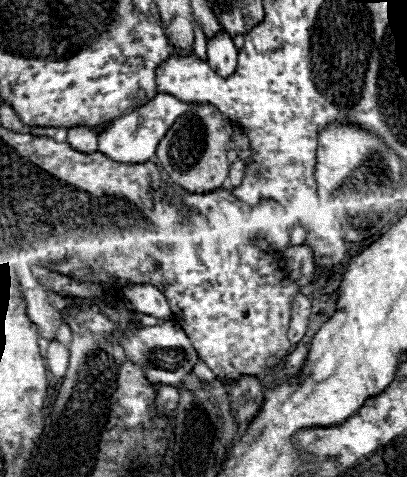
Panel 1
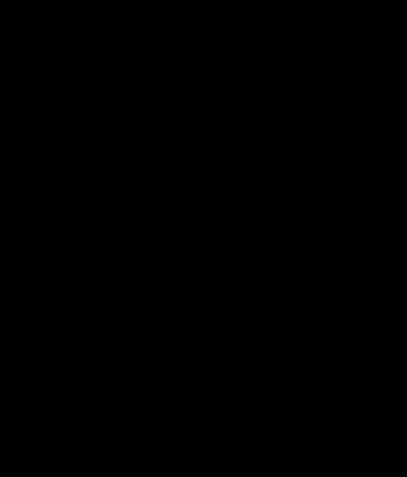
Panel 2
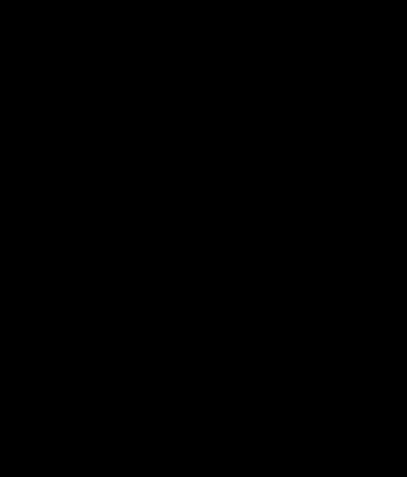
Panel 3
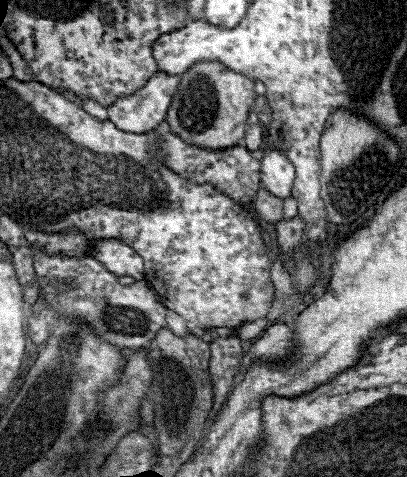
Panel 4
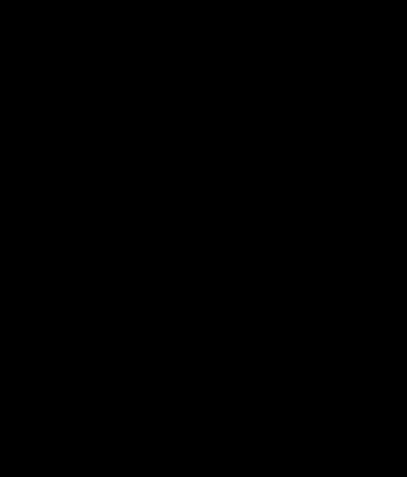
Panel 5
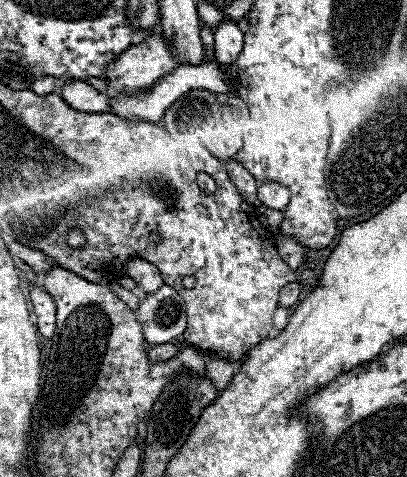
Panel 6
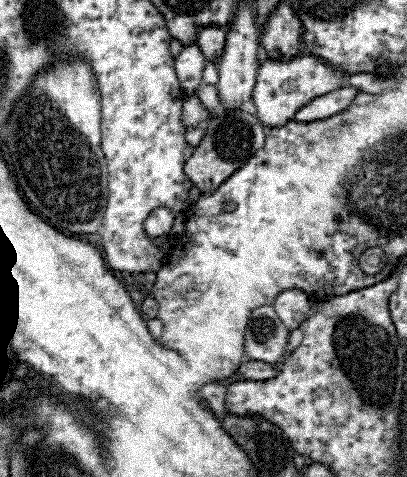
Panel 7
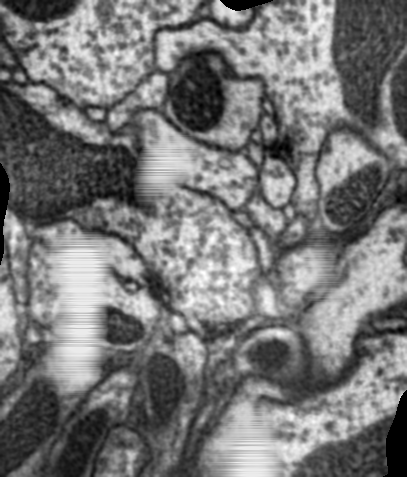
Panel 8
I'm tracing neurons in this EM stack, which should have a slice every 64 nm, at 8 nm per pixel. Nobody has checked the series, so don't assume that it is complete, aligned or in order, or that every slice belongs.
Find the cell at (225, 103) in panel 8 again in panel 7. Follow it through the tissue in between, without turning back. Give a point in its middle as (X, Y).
(229, 141)

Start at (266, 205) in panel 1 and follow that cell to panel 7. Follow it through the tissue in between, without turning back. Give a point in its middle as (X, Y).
(157, 225)

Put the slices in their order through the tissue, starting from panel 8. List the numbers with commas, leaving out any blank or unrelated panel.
8, 4, 1, 6, 7

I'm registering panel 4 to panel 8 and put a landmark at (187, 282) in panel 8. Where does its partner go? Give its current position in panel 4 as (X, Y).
(185, 276)

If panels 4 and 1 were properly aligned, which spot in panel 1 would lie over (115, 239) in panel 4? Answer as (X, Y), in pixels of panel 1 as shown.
(135, 276)

